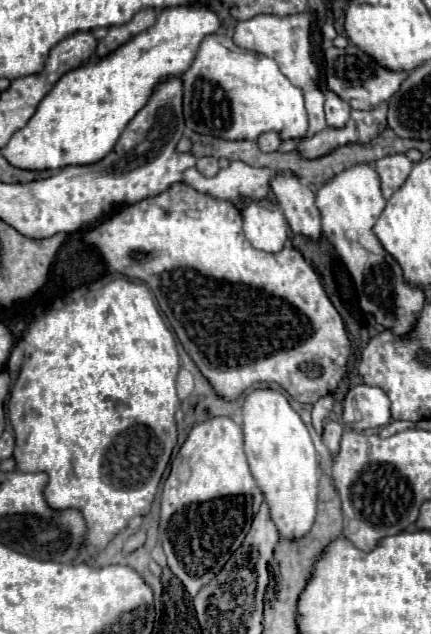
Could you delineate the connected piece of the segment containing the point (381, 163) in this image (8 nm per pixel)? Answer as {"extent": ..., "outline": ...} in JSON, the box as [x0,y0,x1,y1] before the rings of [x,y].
{"extent":[374,154,414,198],"outline":[[[392,154],[374,162],[374,170],[378,172],[384,198],[390,198],[404,184],[412,166],[414,164],[406,158],[406,154]]]}

